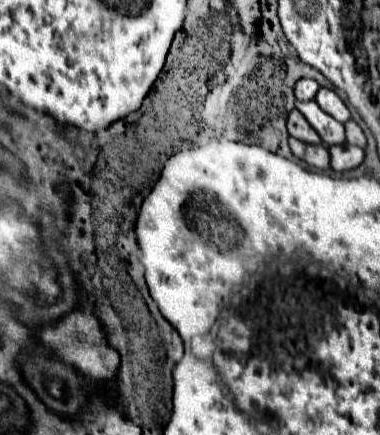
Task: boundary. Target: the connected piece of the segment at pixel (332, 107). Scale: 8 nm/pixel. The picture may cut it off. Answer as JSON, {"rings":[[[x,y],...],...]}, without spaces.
{"rings":[[[322,87],[322,89],[316,93],[314,101],[320,105],[320,109],[324,109],[324,111],[326,111],[328,115],[332,115],[336,121],[346,123],[346,121],[350,119],[348,107],[342,103],[342,99],[340,99],[332,89]]]}

